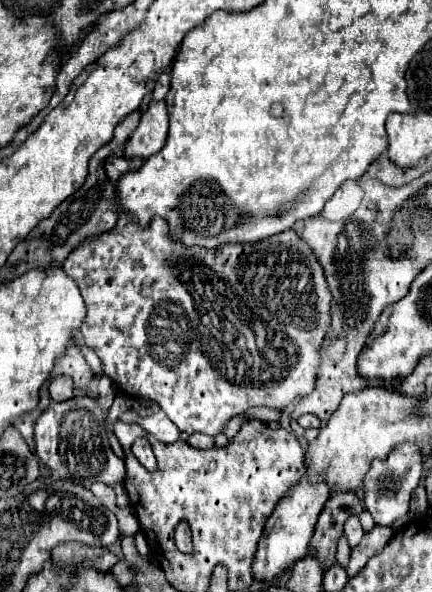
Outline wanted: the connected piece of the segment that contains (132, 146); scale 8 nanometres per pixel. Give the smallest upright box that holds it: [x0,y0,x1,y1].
[125,102,169,158]

